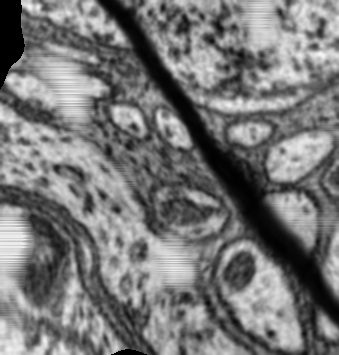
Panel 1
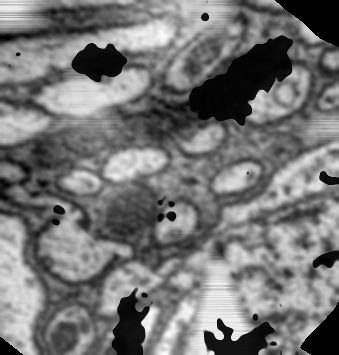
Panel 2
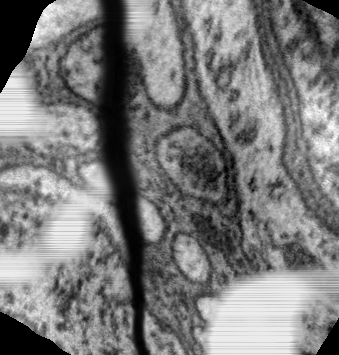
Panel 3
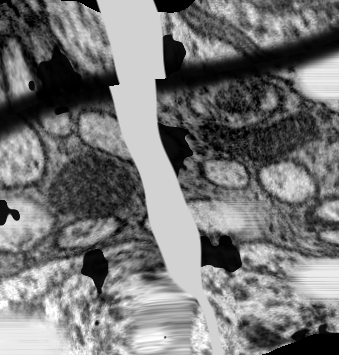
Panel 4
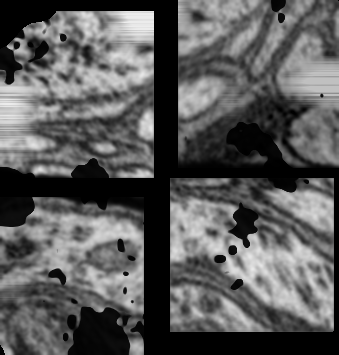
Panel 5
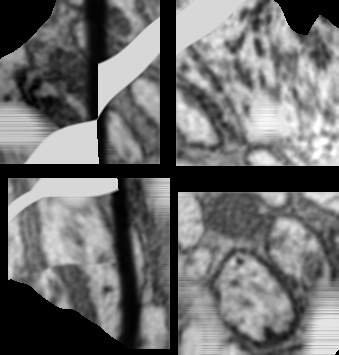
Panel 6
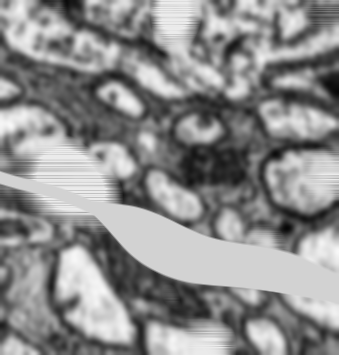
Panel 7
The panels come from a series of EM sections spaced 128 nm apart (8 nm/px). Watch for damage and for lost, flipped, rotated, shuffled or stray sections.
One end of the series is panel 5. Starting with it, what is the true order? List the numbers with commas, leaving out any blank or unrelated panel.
5, 1, 3, 4, 6, 2, 7

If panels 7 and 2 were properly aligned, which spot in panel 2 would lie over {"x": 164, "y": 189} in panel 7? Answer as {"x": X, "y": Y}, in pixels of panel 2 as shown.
{"x": 151, "y": 151}

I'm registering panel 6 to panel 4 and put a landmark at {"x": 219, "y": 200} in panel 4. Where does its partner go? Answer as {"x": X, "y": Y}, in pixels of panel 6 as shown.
{"x": 186, "y": 134}

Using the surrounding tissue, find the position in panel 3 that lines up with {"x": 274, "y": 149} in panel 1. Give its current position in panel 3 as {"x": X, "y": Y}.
{"x": 67, "y": 149}

